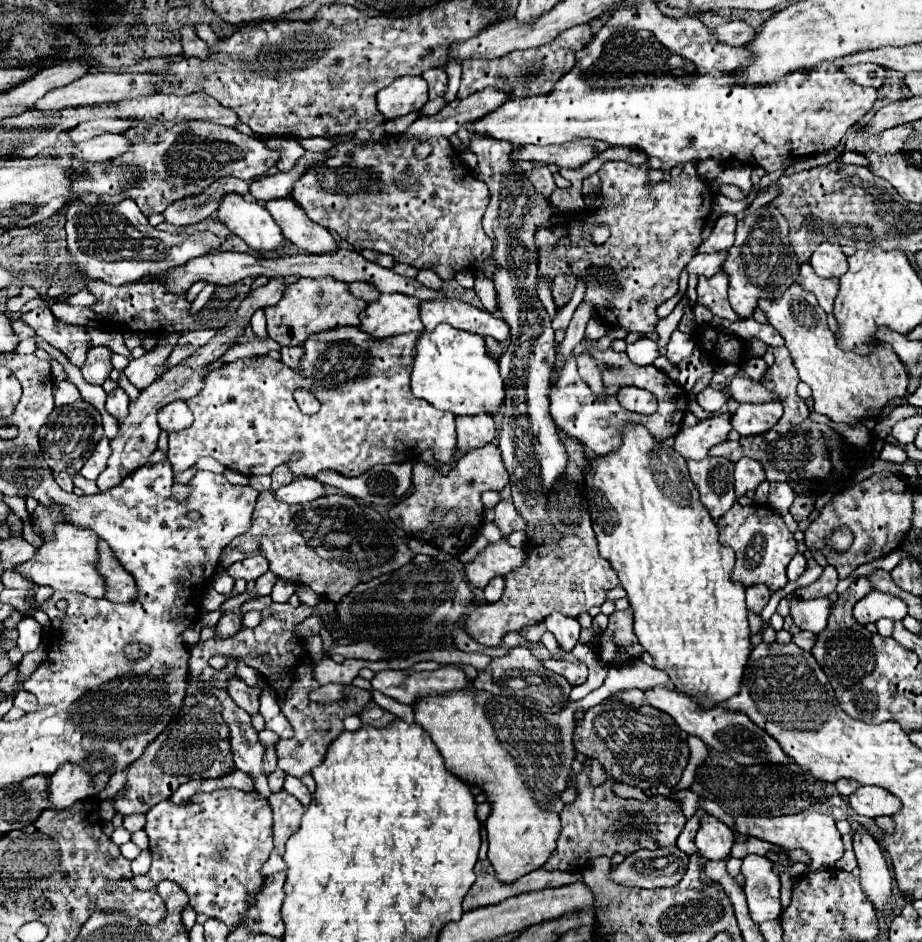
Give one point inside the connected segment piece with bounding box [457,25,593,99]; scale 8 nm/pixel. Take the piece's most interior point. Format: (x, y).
(531, 72)

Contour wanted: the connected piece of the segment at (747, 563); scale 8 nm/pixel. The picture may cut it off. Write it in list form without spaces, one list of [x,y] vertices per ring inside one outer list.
[[[735,503],[721,519],[717,519],[717,529],[719,529],[719,541],[725,547],[731,547],[737,555],[737,563],[733,569],[733,581],[743,583],[745,587],[753,587],[753,585],[767,585],[771,591],[779,591],[787,585],[787,565],[793,559],[793,555],[797,553],[797,541],[793,539],[793,533],[787,529],[787,525],[783,523],[783,517],[779,513],[775,513],[773,509],[769,509],[767,505],[749,505],[749,507],[741,507],[739,503]]]

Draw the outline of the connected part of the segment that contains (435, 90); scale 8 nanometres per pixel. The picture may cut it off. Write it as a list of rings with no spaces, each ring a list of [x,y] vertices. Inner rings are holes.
[[[437,67],[437,69],[425,71],[421,77],[429,83],[429,99],[445,95],[445,91],[447,91],[447,73],[445,73],[445,69]]]

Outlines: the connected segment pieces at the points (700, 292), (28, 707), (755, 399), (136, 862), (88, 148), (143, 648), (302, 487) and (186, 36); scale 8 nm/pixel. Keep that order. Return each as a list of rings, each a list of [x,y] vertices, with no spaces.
[[[719,271],[713,277],[699,277],[697,289],[695,289],[697,291],[697,303],[709,307],[711,313],[717,317],[737,321],[739,317],[729,305],[727,289],[729,289],[729,277],[725,271]]]
[[[19,691],[19,693],[15,695],[13,705],[15,705],[15,707],[21,707],[23,711],[35,711],[35,709],[37,709],[37,699],[35,699],[31,693],[27,693],[27,691]]]
[[[735,377],[731,381],[731,397],[739,403],[767,403],[767,401],[779,401],[779,395],[773,391],[767,391],[759,381]]]
[[[141,851],[141,855],[131,861],[131,867],[133,867],[135,875],[145,875],[149,871],[149,867],[151,867],[151,853]]]
[[[103,133],[95,139],[77,143],[69,155],[77,161],[109,161],[113,157],[117,157],[119,153],[125,153],[125,149],[129,149],[129,139],[123,133]]]
[[[131,643],[125,647],[125,655],[129,661],[137,661],[143,655],[147,655],[147,645],[139,645],[139,643]]]
[[[299,477],[299,479],[293,479],[289,485],[277,489],[275,493],[277,493],[277,499],[285,503],[308,503],[319,497],[325,497],[325,487],[315,479]]]
[[[193,25],[181,27],[181,43],[183,43],[183,55],[185,55],[185,57],[205,59],[205,57],[209,55],[209,53],[207,53],[207,43],[197,37]]]

